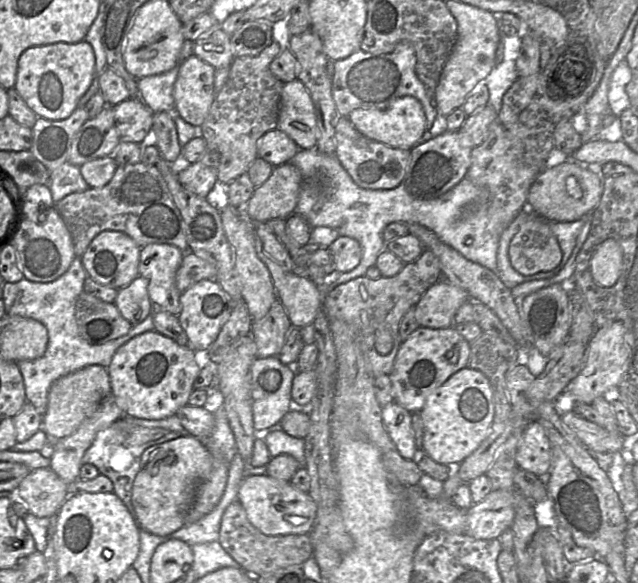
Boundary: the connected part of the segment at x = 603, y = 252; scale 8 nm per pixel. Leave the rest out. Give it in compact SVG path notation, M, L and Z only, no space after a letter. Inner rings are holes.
M614 239L603 241L590 260L590 273L594 282L601 287L613 286L621 273L622 251Z

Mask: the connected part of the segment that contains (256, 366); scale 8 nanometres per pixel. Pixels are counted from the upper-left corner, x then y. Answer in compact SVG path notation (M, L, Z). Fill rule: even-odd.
M278 357L257 358L251 366L253 420L257 434L263 435L277 427L282 417L292 409L291 388L295 370L284 365ZM274 370L279 372L281 382L278 389L268 392L263 388L262 374Z

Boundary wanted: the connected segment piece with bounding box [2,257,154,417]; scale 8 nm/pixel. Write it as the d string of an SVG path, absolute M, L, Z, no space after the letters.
M76 257L68 270L58 279L47 282L32 282L25 277L16 283L3 283L3 301L6 316L32 318L42 323L48 332L45 354L35 360L17 362L22 374L26 401L31 403L43 417L48 402L50 386L57 379L90 365L108 368L116 351L134 337L154 331L152 315L140 324L133 325L129 332L113 341L101 345L92 345L79 334L75 318L75 305L78 296L84 291L84 282L88 277L81 257Z

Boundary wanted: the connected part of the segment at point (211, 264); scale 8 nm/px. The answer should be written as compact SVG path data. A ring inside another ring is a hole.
M188 251L182 260L182 263L176 273L176 287L182 293L185 290L192 287L199 281L206 279L215 279L216 275L216 265L215 259L207 252L197 252L193 253Z

